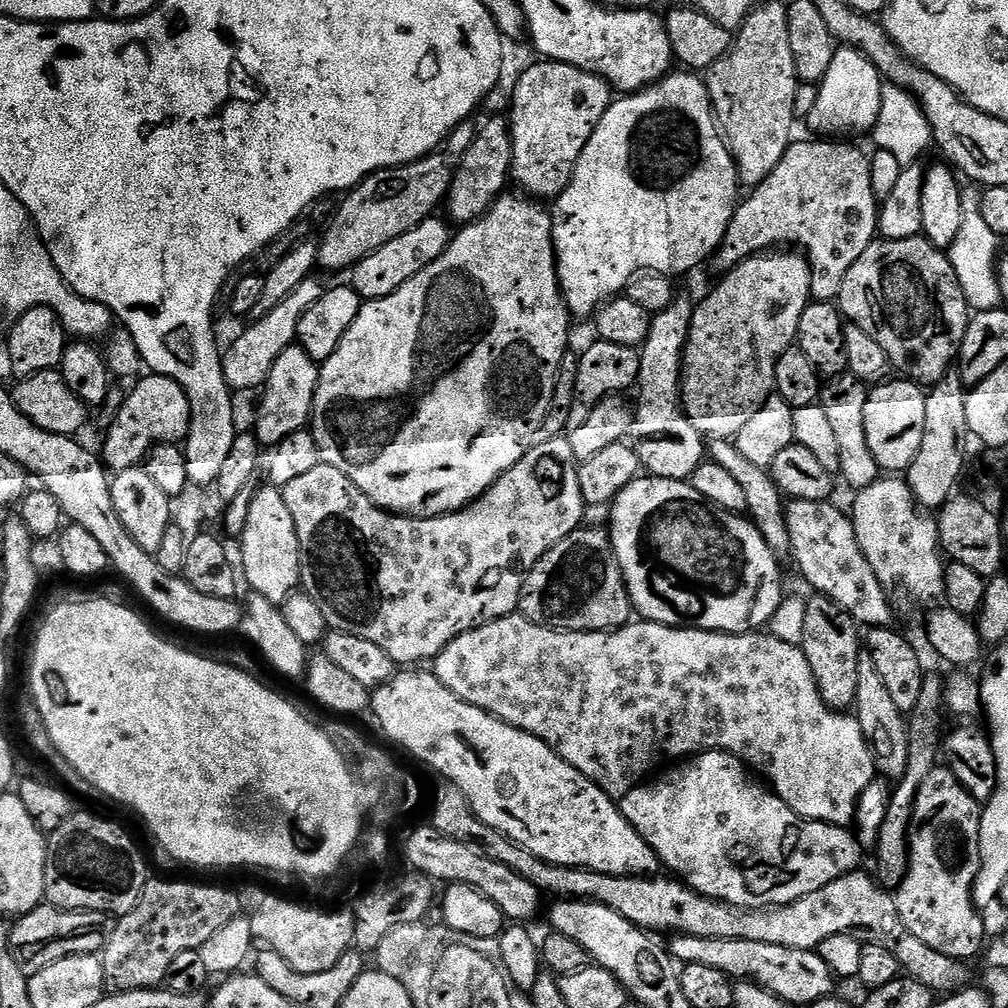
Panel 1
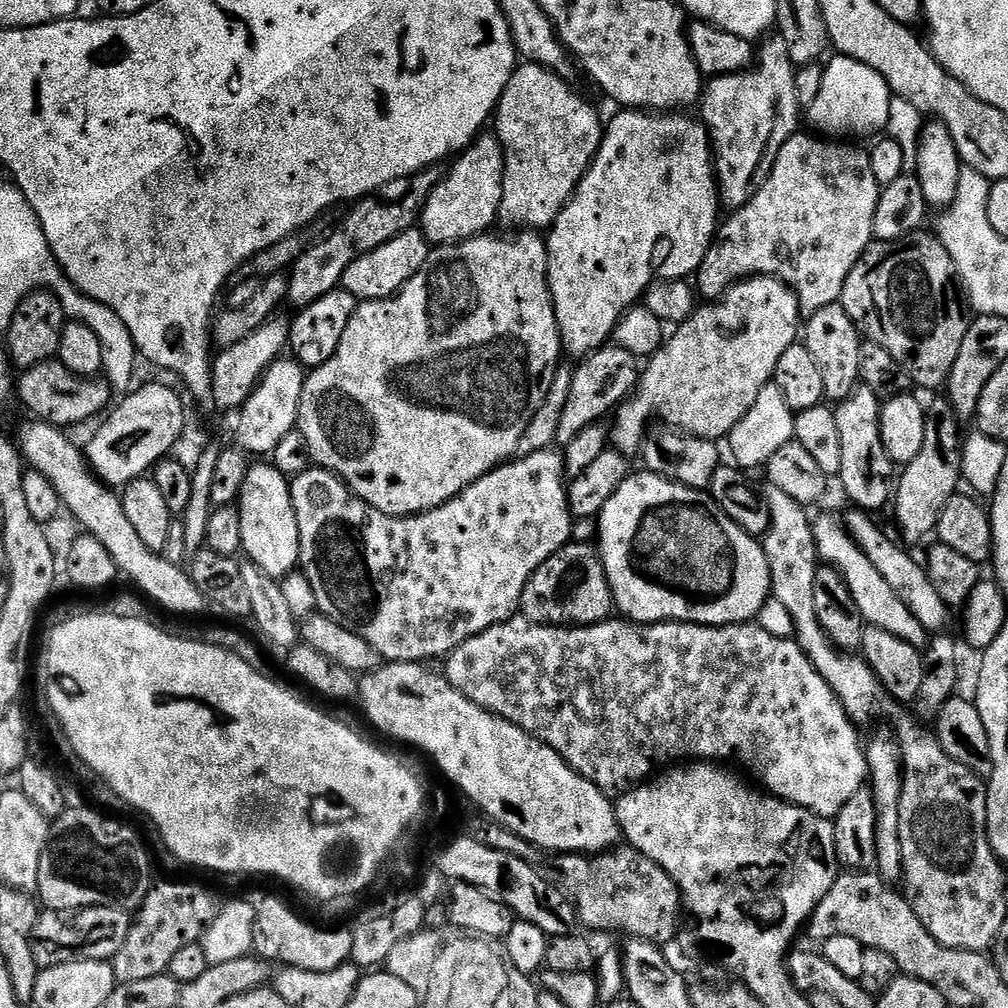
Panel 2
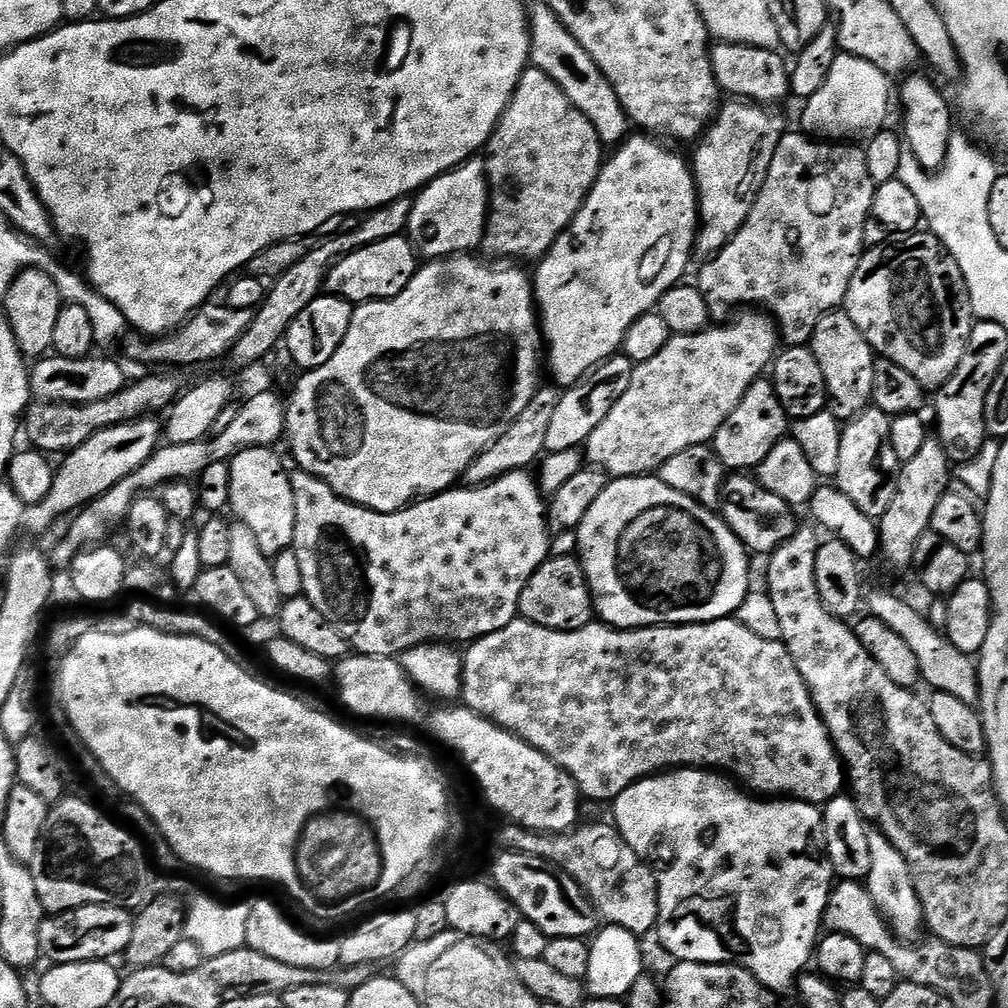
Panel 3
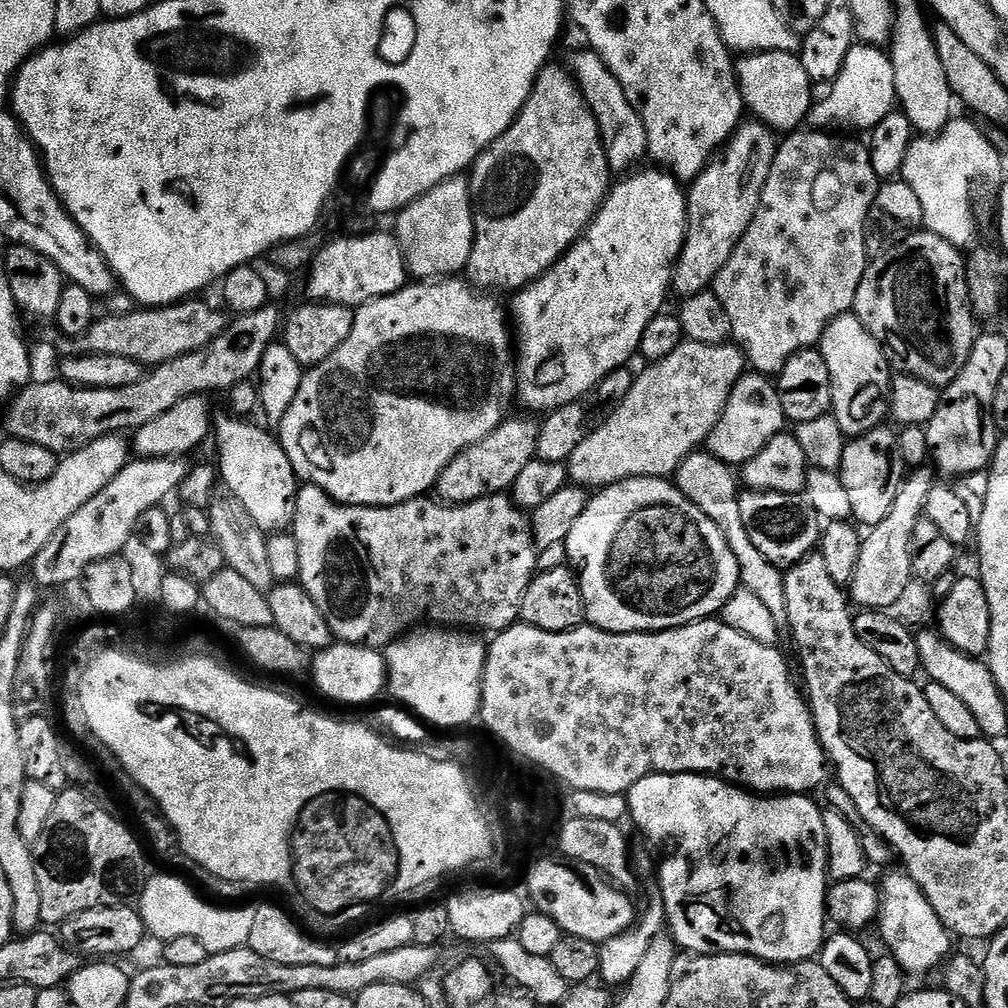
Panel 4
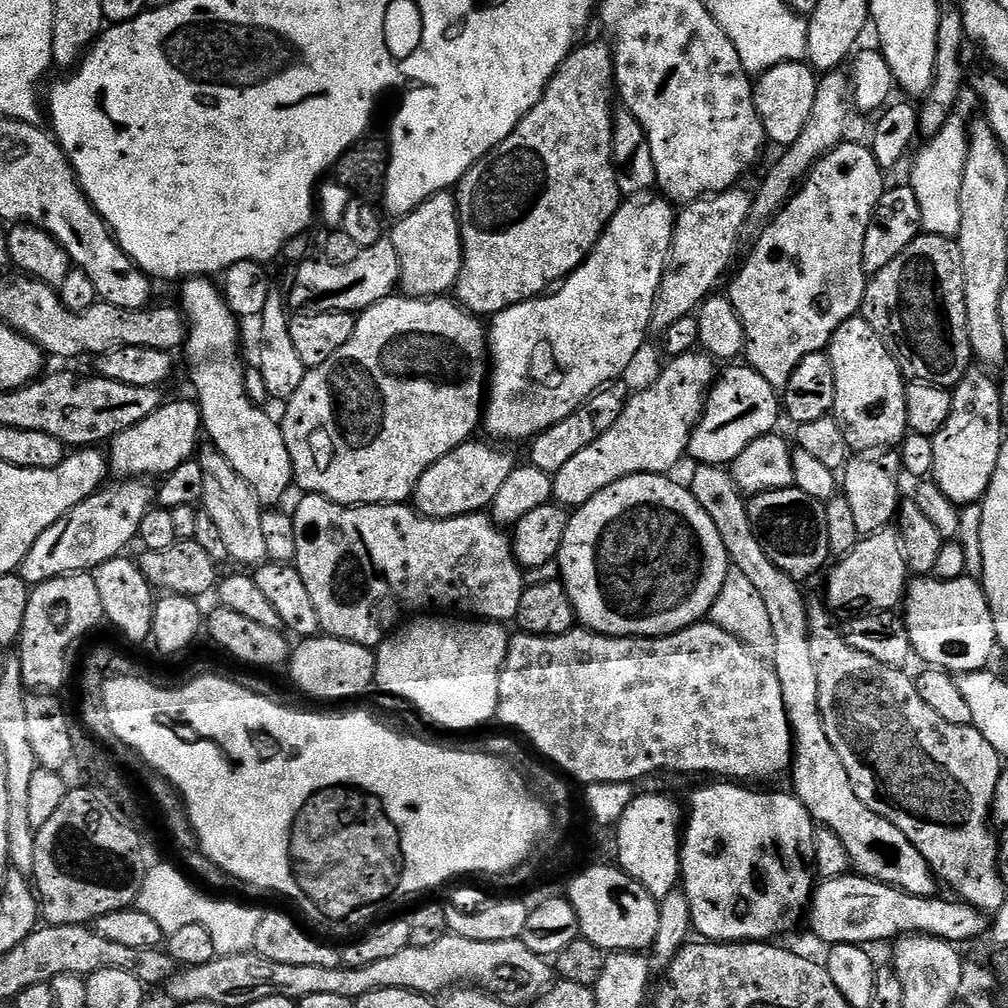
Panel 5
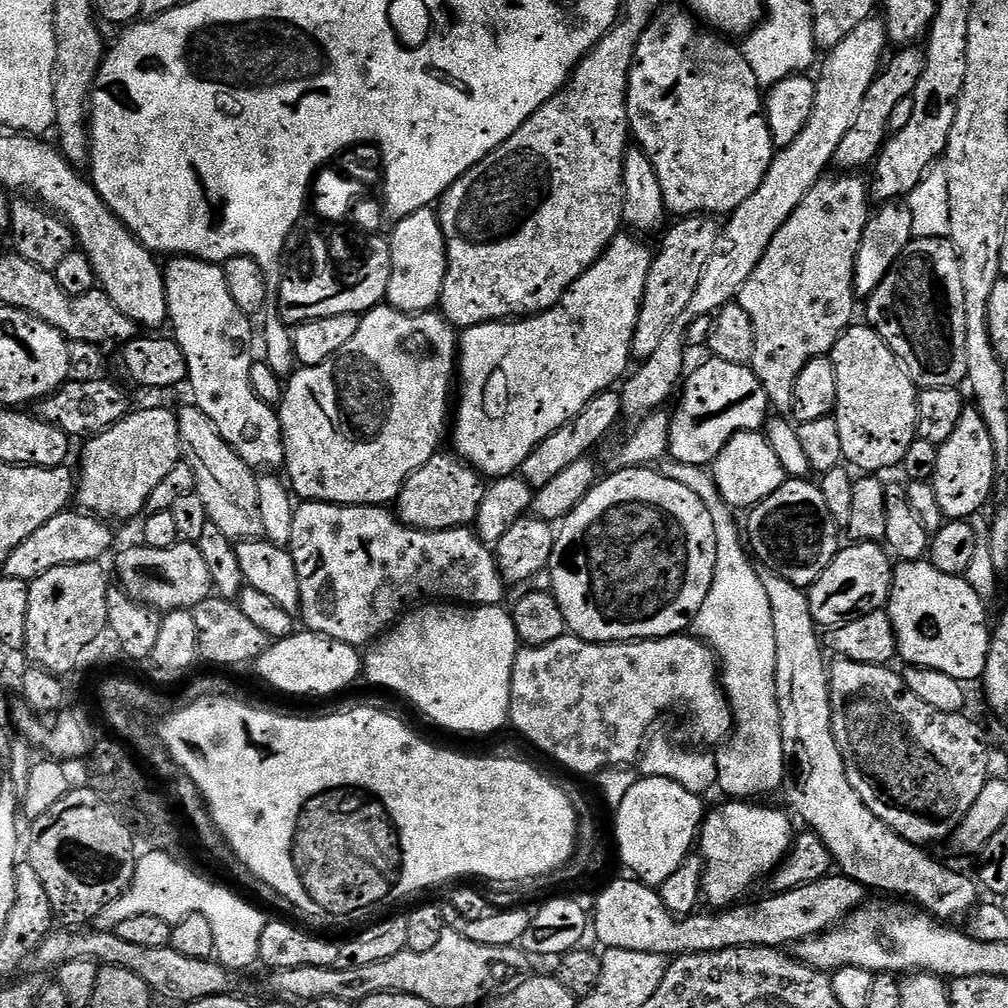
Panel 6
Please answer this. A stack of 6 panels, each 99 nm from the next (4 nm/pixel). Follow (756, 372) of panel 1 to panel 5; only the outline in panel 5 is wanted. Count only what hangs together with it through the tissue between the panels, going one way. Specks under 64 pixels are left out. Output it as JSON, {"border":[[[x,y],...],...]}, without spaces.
{"border":[[[693,350],[691,352],[687,352],[686,354],[682,354],[681,356],[673,356],[671,357],[671,359],[667,361],[667,363],[668,365],[666,365],[665,368],[661,370],[660,377],[658,377],[657,380],[654,381],[653,384],[649,386],[649,388],[642,389],[641,392],[637,394],[637,396],[636,393],[629,395],[628,402],[627,404],[625,404],[624,409],[622,410],[622,414],[618,414],[618,422],[614,422],[614,426],[610,426],[610,430],[606,430],[606,434],[602,434],[602,438],[598,438],[594,442],[590,442],[590,446],[586,446],[586,450],[581,450],[579,454],[574,454],[574,458],[570,458],[570,462],[566,462],[566,466],[562,466],[562,470],[558,470],[557,472],[554,473],[552,477],[552,500],[555,501],[555,503],[563,506],[565,509],[568,510],[575,510],[581,508],[586,502],[590,502],[590,498],[594,498],[594,494],[598,494],[602,490],[606,490],[606,486],[610,486],[611,484],[613,484],[614,482],[618,482],[622,478],[626,478],[627,476],[633,476],[634,474],[638,474],[639,472],[655,472],[657,474],[668,474],[671,473],[670,471],[671,468],[674,467],[675,464],[679,462],[680,459],[682,458],[685,459],[688,450],[688,443],[690,442],[690,434],[694,430],[694,426],[696,425],[696,423],[699,422],[700,415],[704,413],[704,402],[708,398],[708,389],[712,387],[714,381],[717,379],[718,368],[717,365],[714,363],[712,357],[700,350]]]}

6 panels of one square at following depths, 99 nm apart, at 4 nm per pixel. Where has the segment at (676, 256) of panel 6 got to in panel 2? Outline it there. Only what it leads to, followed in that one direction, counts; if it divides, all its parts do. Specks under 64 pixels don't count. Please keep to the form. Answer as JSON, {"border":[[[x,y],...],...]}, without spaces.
{"border":[[[772,34],[759,45],[758,55],[751,66],[729,76],[711,77],[703,85],[699,115],[708,130],[720,202],[725,209],[735,210],[746,206],[746,202],[750,202],[750,198],[758,194],[762,182],[766,182],[778,158],[778,150],[782,150],[782,146],[791,136],[797,135],[799,128],[796,127],[800,120],[802,124],[802,105],[798,102],[798,94],[794,90],[795,81],[796,68],[788,56],[786,41],[780,35]]]}

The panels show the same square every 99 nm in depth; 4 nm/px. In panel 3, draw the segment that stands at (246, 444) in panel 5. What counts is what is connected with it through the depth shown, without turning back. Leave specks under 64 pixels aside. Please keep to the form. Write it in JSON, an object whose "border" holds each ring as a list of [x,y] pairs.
{"border":[[[243,448],[230,461],[230,512],[236,515],[239,523],[245,524],[258,538],[258,546],[262,546],[262,554],[275,558],[280,552],[289,551],[294,545],[296,529],[296,491],[292,485],[289,469],[284,469],[280,456],[272,448]]]}

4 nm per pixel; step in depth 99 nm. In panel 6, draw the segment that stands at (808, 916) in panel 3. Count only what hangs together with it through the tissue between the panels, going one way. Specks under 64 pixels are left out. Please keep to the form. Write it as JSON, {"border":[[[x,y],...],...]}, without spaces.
{"border":[[[724,802],[721,808],[707,813],[704,823],[698,833],[698,856],[703,860],[703,891],[705,901],[709,900],[711,907],[716,910],[731,908],[737,902],[743,901],[748,887],[755,880],[771,877],[780,867],[781,860],[788,854],[788,849],[794,843],[794,831],[788,821],[787,811],[779,812],[776,808],[763,808],[760,802]]]}

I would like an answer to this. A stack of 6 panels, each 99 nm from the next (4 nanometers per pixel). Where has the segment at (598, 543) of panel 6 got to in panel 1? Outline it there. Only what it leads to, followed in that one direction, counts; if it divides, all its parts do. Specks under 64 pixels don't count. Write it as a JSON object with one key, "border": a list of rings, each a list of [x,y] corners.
{"border":[[[645,475],[643,478],[630,482],[630,486],[626,486],[626,490],[622,490],[622,494],[616,496],[614,503],[611,505],[611,510],[610,535],[612,537],[612,548],[616,552],[616,557],[620,563],[620,569],[628,587],[628,597],[632,600],[632,607],[639,615],[640,612],[644,615],[641,617],[645,621],[654,624],[665,624],[671,628],[701,628],[703,632],[726,632],[729,634],[755,632],[763,629],[763,624],[764,627],[771,625],[774,614],[786,599],[784,584],[780,581],[781,561],[766,542],[766,538],[756,529],[756,525],[752,523],[751,519],[735,512],[727,512],[716,504],[712,504],[706,498],[702,498],[702,494],[698,494],[698,490],[694,490],[691,483],[682,480],[667,480],[666,478],[650,475]]]}

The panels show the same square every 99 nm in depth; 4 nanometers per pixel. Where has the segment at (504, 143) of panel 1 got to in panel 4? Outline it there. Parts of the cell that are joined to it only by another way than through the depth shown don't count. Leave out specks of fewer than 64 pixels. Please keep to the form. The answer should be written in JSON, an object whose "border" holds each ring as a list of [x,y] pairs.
{"border":[[[463,175],[443,180],[434,190],[400,209],[395,220],[394,235],[400,243],[409,277],[432,282],[437,278],[455,277],[467,269],[474,246],[474,214],[472,190]]]}

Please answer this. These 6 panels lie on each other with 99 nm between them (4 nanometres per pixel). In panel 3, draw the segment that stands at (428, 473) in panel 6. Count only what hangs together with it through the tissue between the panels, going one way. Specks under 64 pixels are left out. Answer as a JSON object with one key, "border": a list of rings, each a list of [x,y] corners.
{"border":[[[540,387],[536,392],[536,397],[530,402],[530,406],[526,406],[526,410],[522,410],[522,414],[510,426],[510,430],[506,434],[502,434],[502,438],[495,440],[486,451],[478,454],[478,458],[466,468],[462,480],[467,487],[482,488],[485,484],[494,482],[511,472],[523,472],[531,469],[545,455],[546,434],[561,394],[559,387],[551,387]]]}

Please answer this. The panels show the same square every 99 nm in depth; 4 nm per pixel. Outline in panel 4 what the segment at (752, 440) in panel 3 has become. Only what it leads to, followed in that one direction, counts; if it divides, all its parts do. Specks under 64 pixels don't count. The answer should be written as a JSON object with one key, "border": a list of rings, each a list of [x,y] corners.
{"border":[[[745,374],[734,386],[730,398],[726,402],[726,410],[722,410],[722,418],[718,418],[718,426],[708,435],[707,451],[729,466],[743,466],[770,438],[781,435],[785,431],[786,421],[782,402],[776,393],[775,383],[769,377],[759,374]]]}

